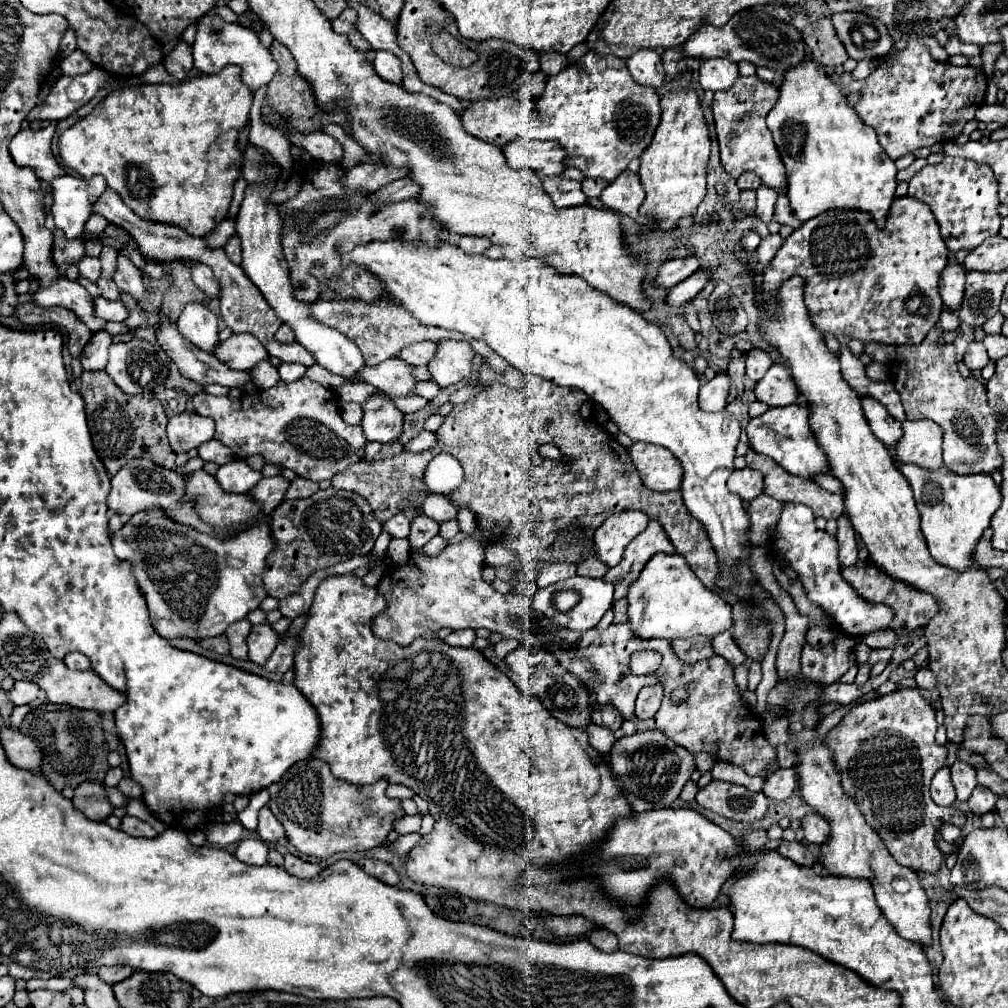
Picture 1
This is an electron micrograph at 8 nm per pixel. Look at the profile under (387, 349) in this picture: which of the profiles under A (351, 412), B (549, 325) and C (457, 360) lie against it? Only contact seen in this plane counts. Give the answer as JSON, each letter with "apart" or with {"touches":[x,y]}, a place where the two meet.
{"A":"apart","B":{"touches":[425,323]},"C":{"touches":[451,338]}}

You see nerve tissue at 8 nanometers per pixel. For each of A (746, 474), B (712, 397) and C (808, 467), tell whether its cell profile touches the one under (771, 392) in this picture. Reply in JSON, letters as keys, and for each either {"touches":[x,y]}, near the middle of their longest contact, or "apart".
{"A":"apart","B":"apart","C":{"touches":[785,405]}}

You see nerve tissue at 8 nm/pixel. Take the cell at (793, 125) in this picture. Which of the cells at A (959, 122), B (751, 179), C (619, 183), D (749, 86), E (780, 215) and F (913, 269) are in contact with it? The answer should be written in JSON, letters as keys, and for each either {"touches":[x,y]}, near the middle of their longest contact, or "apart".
{"A":{"touches":[875,134]},"B":"apart","C":"apart","D":{"touches":[774,140]},"E":{"touches":[792,210]},"F":{"touches":[858,211]}}

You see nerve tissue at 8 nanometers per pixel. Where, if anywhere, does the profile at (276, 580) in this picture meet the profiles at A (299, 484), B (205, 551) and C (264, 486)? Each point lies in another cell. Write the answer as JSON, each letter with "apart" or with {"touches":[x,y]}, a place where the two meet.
{"A":{"touches":[302,498]},"B":{"touches":[267,557]},"C":{"touches":[276,507]}}

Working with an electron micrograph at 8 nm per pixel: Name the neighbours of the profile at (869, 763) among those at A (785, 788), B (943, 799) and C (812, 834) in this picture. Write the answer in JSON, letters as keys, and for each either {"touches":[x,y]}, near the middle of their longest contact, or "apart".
{"A":"apart","B":{"touches":[930,792]},"C":"apart"}

